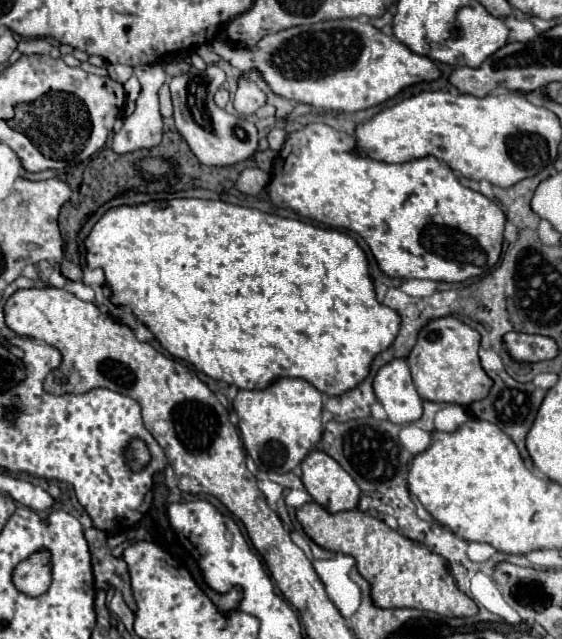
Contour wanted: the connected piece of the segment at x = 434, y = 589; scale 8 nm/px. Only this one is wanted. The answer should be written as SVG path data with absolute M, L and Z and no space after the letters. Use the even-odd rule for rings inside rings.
M306 503L296 511L296 519L302 523L308 537L324 549L340 551L356 559L360 575L372 585L372 601L382 609L410 607L436 611L442 617L470 617L478 613L478 605L456 587L454 577L448 571L446 559L430 551L420 541L412 541L396 529L390 529L382 519L360 511L330 513L318 503Z

